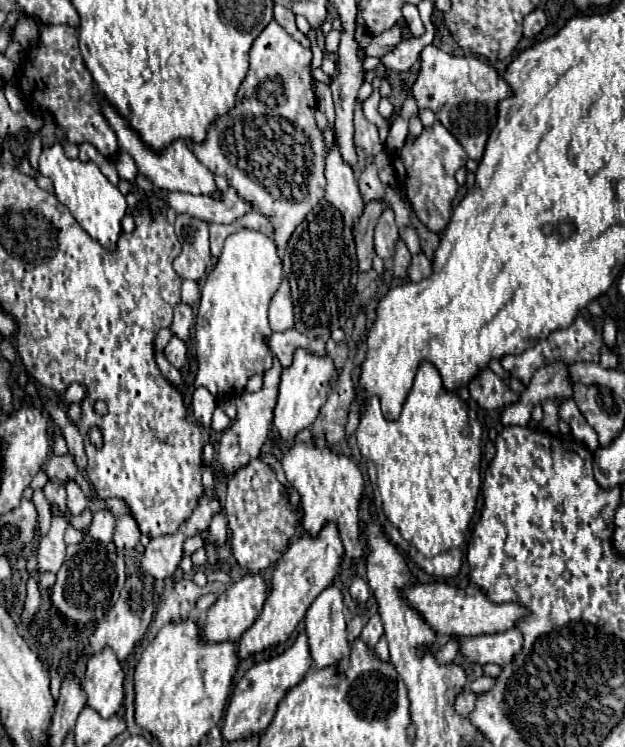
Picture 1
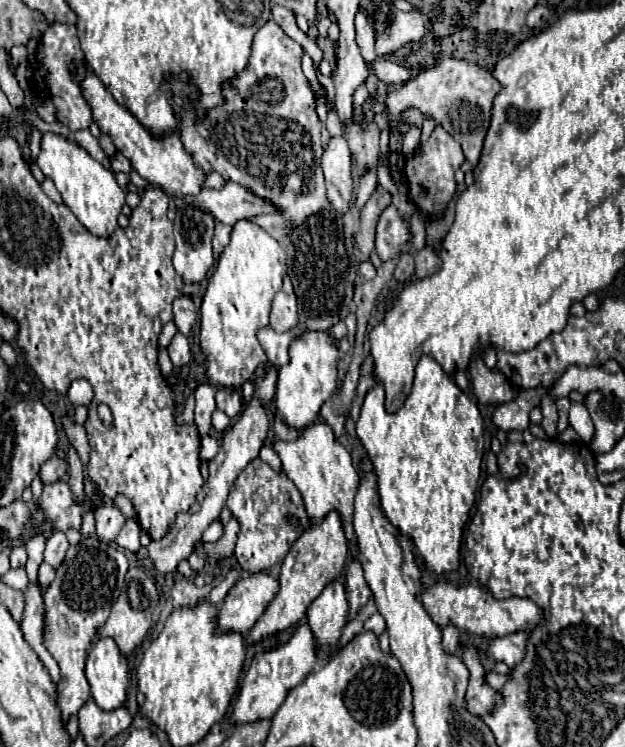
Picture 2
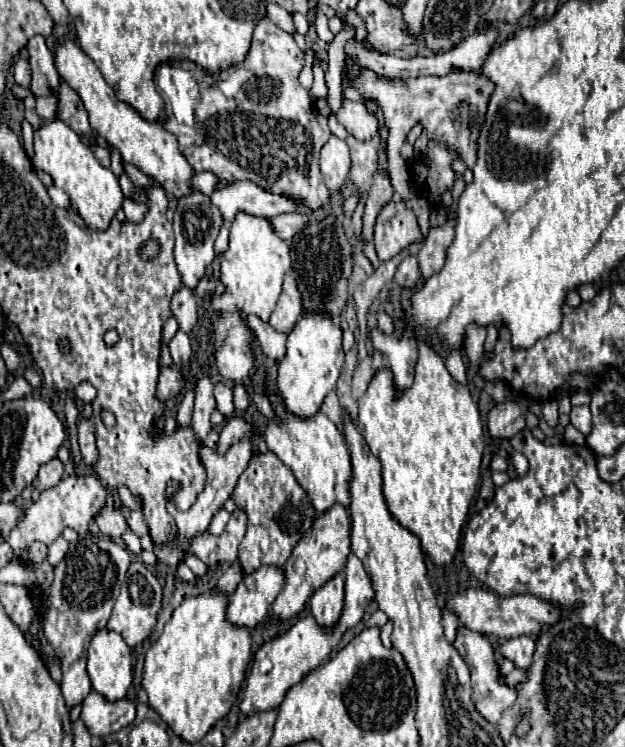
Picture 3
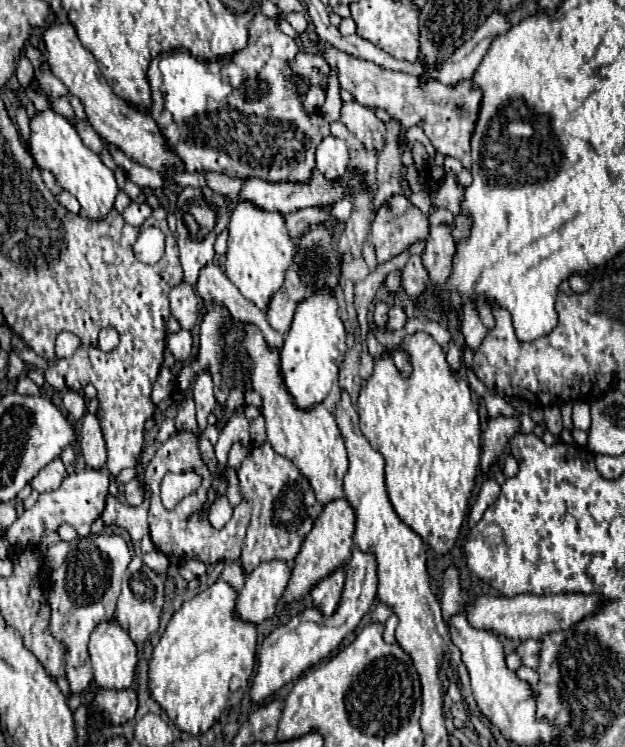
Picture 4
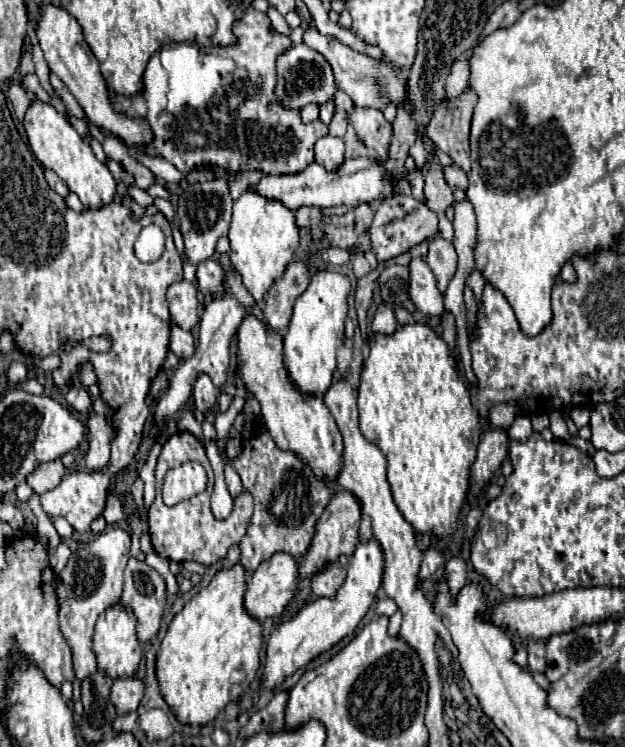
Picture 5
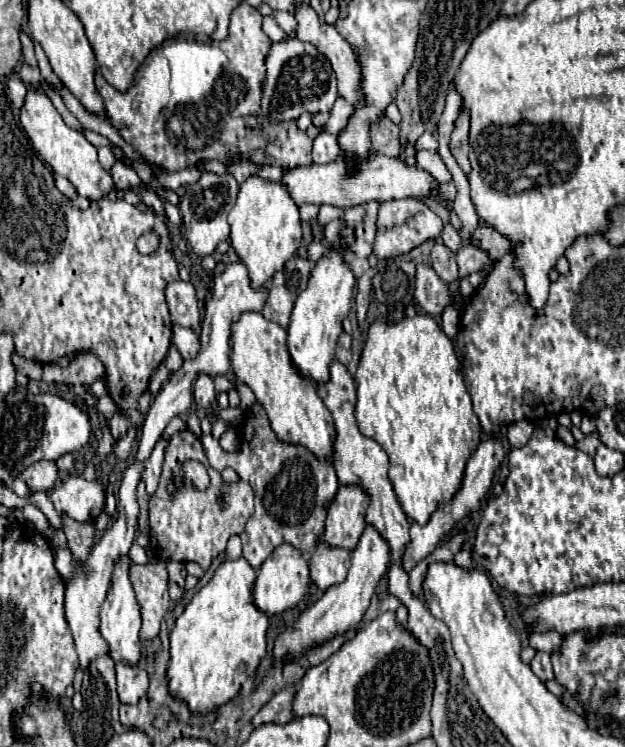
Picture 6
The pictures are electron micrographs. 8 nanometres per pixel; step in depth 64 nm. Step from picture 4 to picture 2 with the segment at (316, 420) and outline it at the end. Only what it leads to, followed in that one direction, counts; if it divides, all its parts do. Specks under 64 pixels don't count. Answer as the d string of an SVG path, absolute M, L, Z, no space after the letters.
M314 422L310 428L302 430L302 436L294 442L282 442L274 438L274 450L278 452L282 460L282 468L286 476L296 484L296 488L302 494L306 514L312 524L320 524L328 512L338 512L342 520L344 534L348 542L354 538L354 526L352 526L352 512L354 512L354 498L360 486L360 474L356 466L352 464L350 454L344 446L338 444L328 424Z

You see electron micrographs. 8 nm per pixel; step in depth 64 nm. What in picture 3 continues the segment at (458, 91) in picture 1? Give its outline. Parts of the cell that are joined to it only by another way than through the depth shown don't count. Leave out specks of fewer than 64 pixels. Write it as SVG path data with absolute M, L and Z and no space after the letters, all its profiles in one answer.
M362 68L362 76L352 86L360 90L364 100L376 100L384 110L384 122L388 128L388 172L398 198L410 200L414 196L414 188L410 188L412 182L409 167L401 157L400 150L406 142L410 128L416 122L422 122L432 140L440 140L446 142L448 146L454 146L454 150L460 154L466 166L474 168L478 152L478 136L484 126L488 100L496 88L494 82L488 80L484 74L476 70L452 68L444 76L384 80L378 78L374 72Z

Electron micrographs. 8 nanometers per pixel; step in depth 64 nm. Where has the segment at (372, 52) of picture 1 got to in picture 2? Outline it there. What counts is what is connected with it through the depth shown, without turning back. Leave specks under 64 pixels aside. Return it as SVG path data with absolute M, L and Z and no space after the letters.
M420 10L416 12L398 12L386 32L376 34L376 54L388 56L396 52L402 44L420 40L424 36L424 16Z

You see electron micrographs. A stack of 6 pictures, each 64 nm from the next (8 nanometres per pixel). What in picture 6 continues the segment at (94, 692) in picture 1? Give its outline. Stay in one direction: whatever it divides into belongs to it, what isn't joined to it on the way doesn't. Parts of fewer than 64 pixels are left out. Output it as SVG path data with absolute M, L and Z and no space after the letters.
M128 556L124 560L118 560L116 572L114 572L114 584L100 610L100 634L108 642L108 656L114 662L124 662L128 666L136 666L140 660L140 650L142 650L142 644L138 638L140 608L136 604L136 596L134 596L130 580L128 580L128 562L130 562Z

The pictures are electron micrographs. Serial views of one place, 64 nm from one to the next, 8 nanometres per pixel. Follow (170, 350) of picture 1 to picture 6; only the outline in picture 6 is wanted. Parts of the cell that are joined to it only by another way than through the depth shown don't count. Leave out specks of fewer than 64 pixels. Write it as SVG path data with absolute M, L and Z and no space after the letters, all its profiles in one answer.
M182 326L172 328L172 344L178 348L178 352L182 354L184 360L194 358L200 350L198 336L190 328L182 328Z

